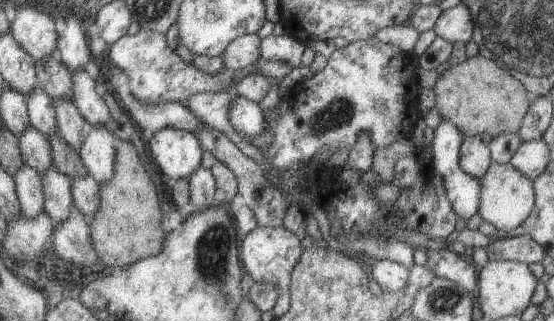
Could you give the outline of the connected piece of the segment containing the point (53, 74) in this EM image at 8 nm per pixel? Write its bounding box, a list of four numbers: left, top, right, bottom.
[33,55,71,100]

